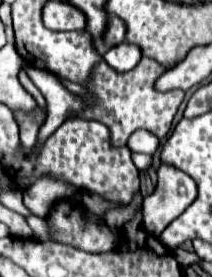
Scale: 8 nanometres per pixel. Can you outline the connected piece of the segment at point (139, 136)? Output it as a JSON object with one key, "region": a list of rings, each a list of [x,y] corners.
{"region":[[[135,131],[127,147],[135,153],[155,153],[159,147],[159,139],[155,139],[155,135],[147,131]]]}

